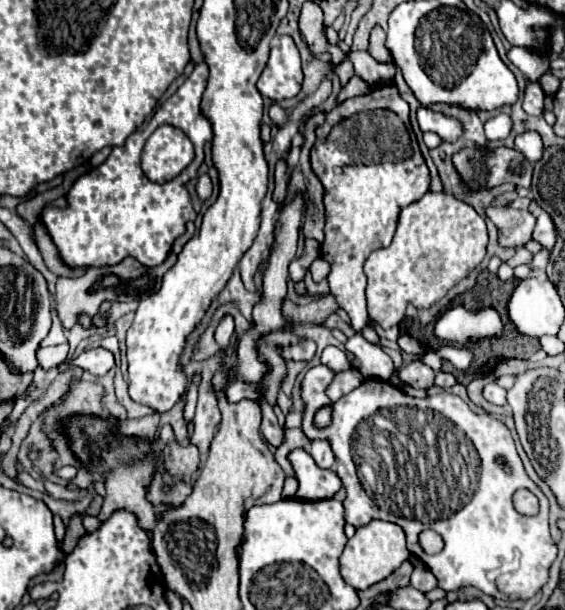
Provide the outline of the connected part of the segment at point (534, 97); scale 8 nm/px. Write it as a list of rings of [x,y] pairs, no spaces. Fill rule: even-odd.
[[[527,81],[525,99],[523,99],[523,109],[525,109],[529,115],[543,115],[543,111],[545,111],[543,99],[545,99],[545,93],[543,93],[541,85],[539,85],[539,83],[533,83],[533,81]]]

